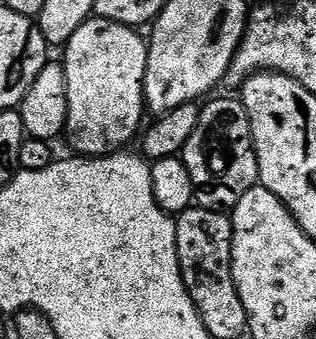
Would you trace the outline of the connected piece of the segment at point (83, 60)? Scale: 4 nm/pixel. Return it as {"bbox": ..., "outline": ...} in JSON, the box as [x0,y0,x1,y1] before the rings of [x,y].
{"bbox":[64,16,148,157],"outline":[[[91,16],[83,23],[80,31],[72,35],[72,39],[64,46],[64,64],[66,66],[66,82],[68,83],[68,119],[64,141],[71,145],[75,154],[84,157],[104,157],[107,153],[117,153],[125,150],[130,140],[139,136],[142,125],[142,113],[146,96],[146,54],[148,45],[143,34],[135,31],[129,25],[112,23],[103,17]]]}

